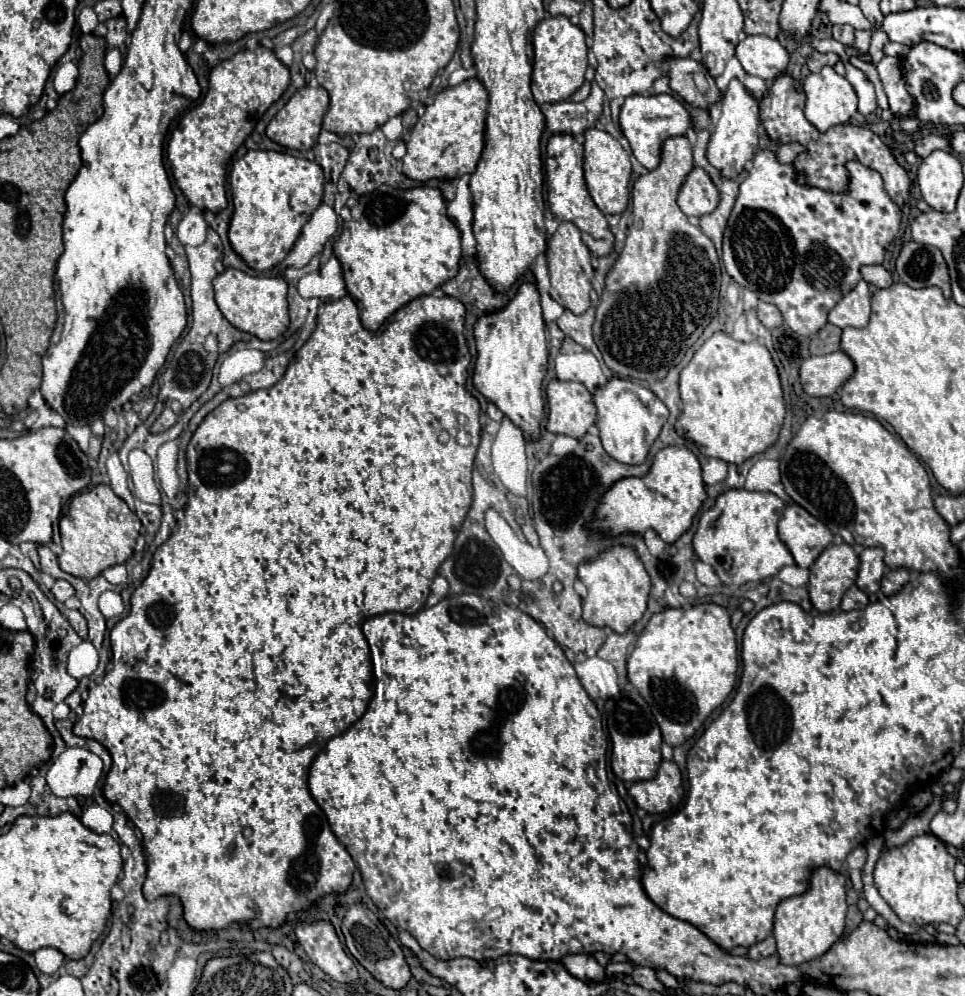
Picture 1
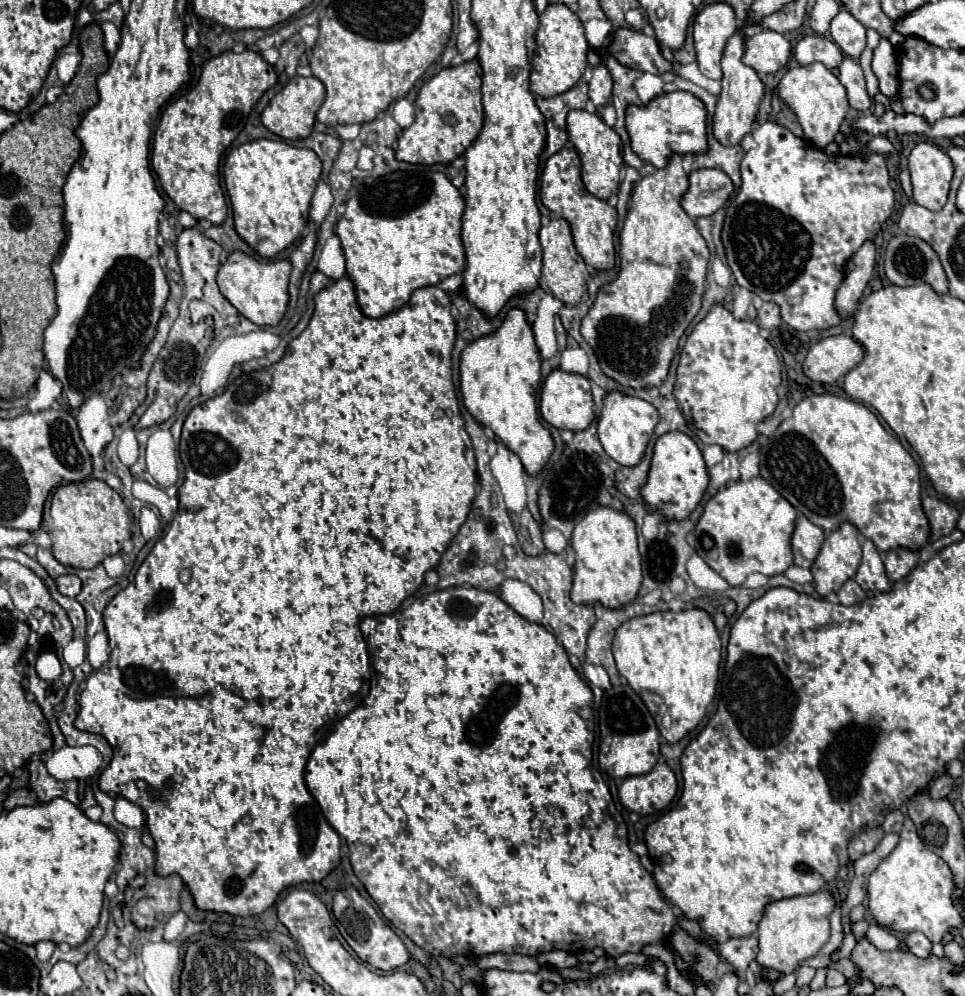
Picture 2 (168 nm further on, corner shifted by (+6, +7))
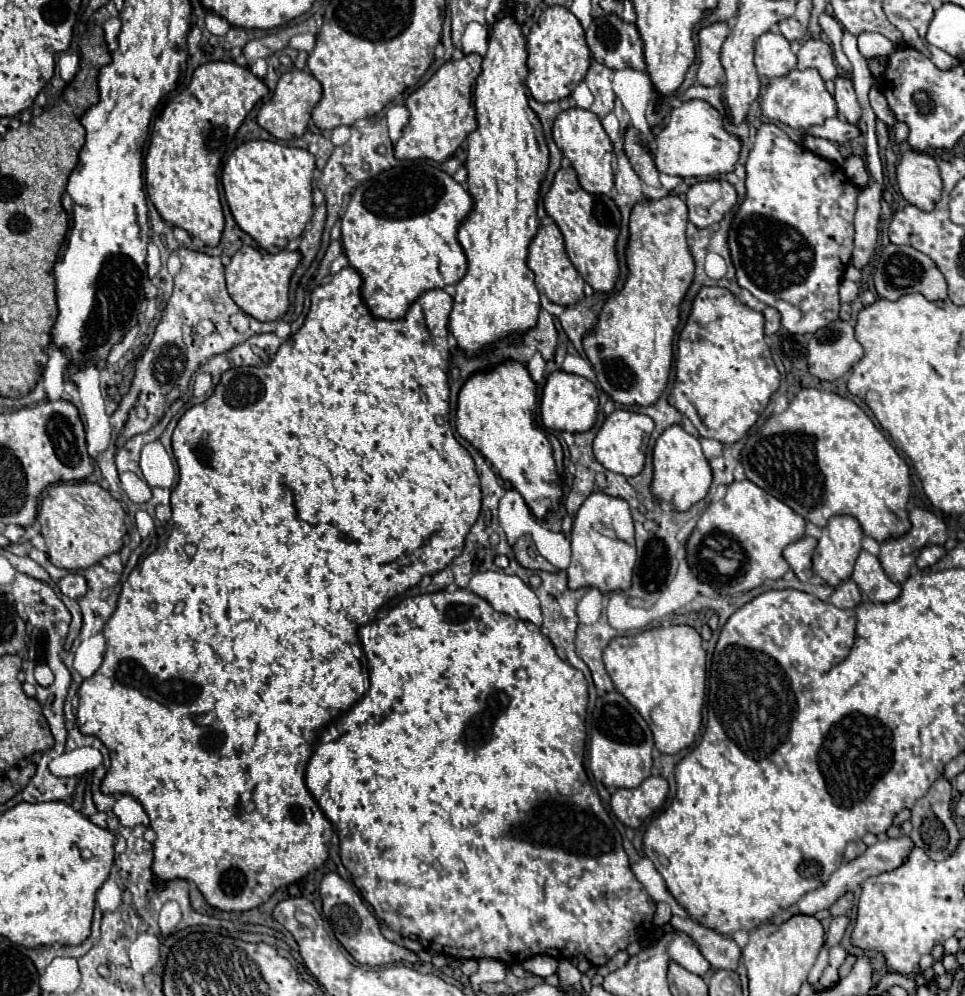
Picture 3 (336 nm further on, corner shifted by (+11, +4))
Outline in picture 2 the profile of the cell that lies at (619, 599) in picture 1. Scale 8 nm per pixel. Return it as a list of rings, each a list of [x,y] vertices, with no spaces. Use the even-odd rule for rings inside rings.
[[[604,505],[596,507],[574,527],[572,547],[576,553],[570,591],[574,603],[600,601],[604,607],[618,607],[636,599],[642,583],[642,571],[636,543],[636,523],[630,515]]]

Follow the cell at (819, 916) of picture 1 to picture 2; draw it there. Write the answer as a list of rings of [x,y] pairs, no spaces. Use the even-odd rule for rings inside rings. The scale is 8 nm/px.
[[[828,891],[770,903],[758,927],[758,955],[756,955],[758,965],[762,969],[774,969],[782,977],[794,973],[804,959],[814,957],[828,943],[832,911],[834,911],[834,897]]]

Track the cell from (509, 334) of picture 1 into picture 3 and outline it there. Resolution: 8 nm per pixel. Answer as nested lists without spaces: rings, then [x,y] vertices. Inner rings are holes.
[[[505,360],[489,370],[473,372],[459,390],[457,432],[469,440],[497,468],[499,478],[509,480],[537,518],[555,508],[561,498],[557,486],[553,448],[537,422],[537,384],[525,364]]]

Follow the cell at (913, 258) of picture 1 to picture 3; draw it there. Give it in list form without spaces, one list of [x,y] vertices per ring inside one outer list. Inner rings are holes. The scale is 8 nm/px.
[[[889,244],[881,252],[881,258],[875,270],[875,290],[881,298],[887,298],[887,300],[897,300],[899,296],[911,294],[911,292],[919,292],[927,300],[947,298],[947,282],[939,272],[939,268],[933,264],[933,260],[911,246],[897,246],[897,244]]]

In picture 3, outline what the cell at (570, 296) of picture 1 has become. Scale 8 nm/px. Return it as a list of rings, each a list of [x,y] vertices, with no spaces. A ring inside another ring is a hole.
[[[557,224],[539,228],[537,236],[531,240],[527,264],[535,274],[537,290],[541,294],[545,294],[551,302],[555,302],[559,306],[575,306],[585,298],[585,292],[583,292],[585,282],[583,282],[581,274],[575,270],[575,266],[571,264],[571,260],[567,258],[567,252],[563,246],[563,236],[561,236],[561,230],[557,228]]]

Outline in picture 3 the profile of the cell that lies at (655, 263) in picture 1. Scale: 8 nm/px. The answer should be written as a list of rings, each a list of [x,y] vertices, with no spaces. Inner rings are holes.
[[[671,192],[659,200],[647,198],[645,202],[633,206],[629,218],[629,242],[625,248],[625,258],[629,268],[627,280],[615,296],[605,300],[595,328],[583,336],[583,348],[589,362],[595,368],[601,390],[619,404],[625,406],[653,404],[667,386],[673,362],[673,334],[679,324],[681,302],[695,274],[695,260],[687,244],[685,228],[687,228],[687,204],[679,194]]]

